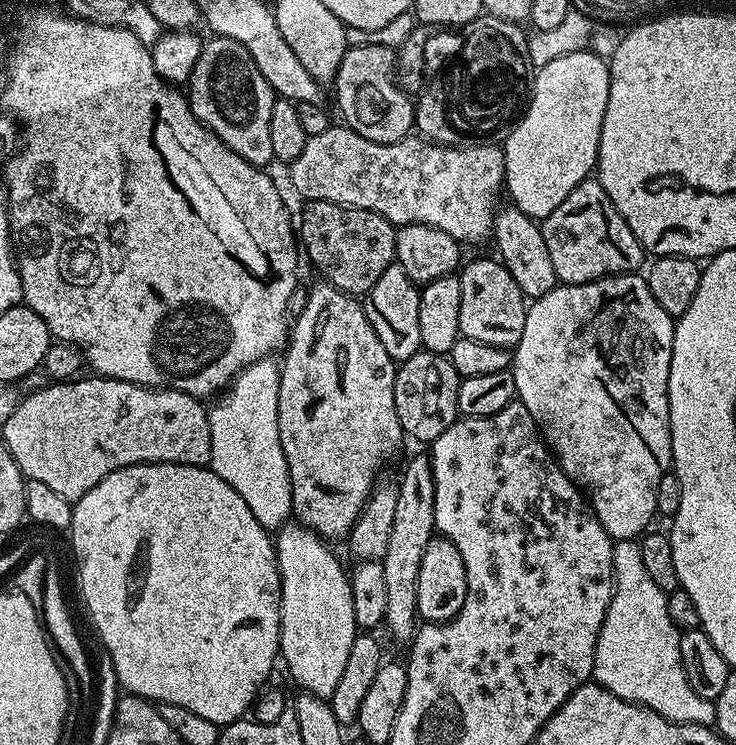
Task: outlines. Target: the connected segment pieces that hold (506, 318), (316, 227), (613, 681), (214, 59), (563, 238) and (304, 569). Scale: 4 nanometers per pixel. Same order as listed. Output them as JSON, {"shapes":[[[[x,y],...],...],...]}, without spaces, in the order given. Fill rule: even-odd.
{"shapes":[[[[499,259],[472,260],[459,269],[462,286],[462,306],[458,310],[460,334],[486,342],[490,346],[511,349],[522,338],[522,326],[526,326],[526,297],[518,290],[518,282],[510,278],[510,270]]],[[[310,200],[303,205],[304,213],[298,216],[298,240],[302,252],[321,272],[323,279],[350,296],[363,297],[382,270],[396,259],[396,228],[376,212],[361,208],[344,208],[334,202]]],[[[639,539],[613,543],[612,579],[612,601],[594,654],[595,683],[629,704],[640,704],[676,724],[715,725],[715,703],[698,698],[686,678],[686,670],[682,670],[681,629],[670,618],[668,593],[658,590],[642,562]]],[[[225,36],[208,39],[203,41],[192,77],[186,83],[188,105],[226,147],[238,154],[238,158],[246,158],[246,162],[256,168],[267,169],[268,163],[274,160],[274,146],[270,143],[270,110],[274,110],[278,96],[242,42]]],[[[589,178],[574,186],[566,202],[543,220],[540,229],[560,284],[589,284],[603,276],[636,274],[645,267],[644,248],[610,202],[606,190],[602,190],[599,179]]],[[[289,522],[275,533],[276,561],[280,571],[280,655],[297,689],[331,701],[342,679],[342,669],[350,655],[350,646],[358,634],[352,601],[352,582],[340,560],[331,552],[323,536],[311,532],[305,524]]]]}

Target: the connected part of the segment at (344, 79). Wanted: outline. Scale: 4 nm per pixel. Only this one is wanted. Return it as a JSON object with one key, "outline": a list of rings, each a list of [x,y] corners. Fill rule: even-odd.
{"outline":[[[358,46],[349,47],[344,53],[342,64],[338,66],[334,81],[336,104],[344,115],[343,123],[362,134],[362,138],[389,144],[404,139],[413,131],[414,104],[396,85],[397,69],[394,65],[397,60],[397,53],[386,46]]]}

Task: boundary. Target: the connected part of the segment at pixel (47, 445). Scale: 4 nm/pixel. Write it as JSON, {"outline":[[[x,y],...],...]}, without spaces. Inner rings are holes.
{"outline":[[[88,374],[85,380],[80,379],[73,378],[63,382],[45,383],[45,388],[40,388],[37,392],[30,393],[25,400],[23,397],[17,403],[14,414],[10,414],[10,418],[6,418],[6,422],[2,426],[2,432],[4,432],[2,442],[8,447],[9,454],[14,458],[14,462],[20,468],[20,472],[28,480],[42,482],[46,486],[50,486],[50,490],[55,490],[58,494],[62,494],[62,498],[75,502],[82,498],[82,494],[94,490],[94,486],[98,486],[98,482],[102,482],[102,478],[106,478],[106,474],[110,474],[119,468],[134,466],[135,464],[198,464],[204,466],[211,461],[212,451],[210,450],[208,408],[205,405],[200,405],[203,403],[197,397],[178,390],[170,390],[169,388],[147,388],[141,384],[122,382],[109,376]]]}

